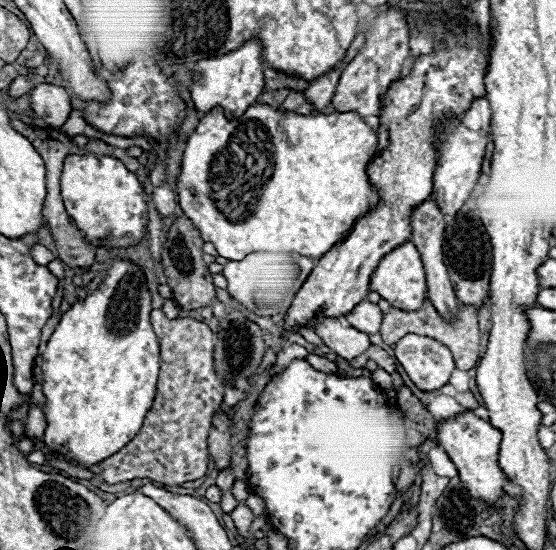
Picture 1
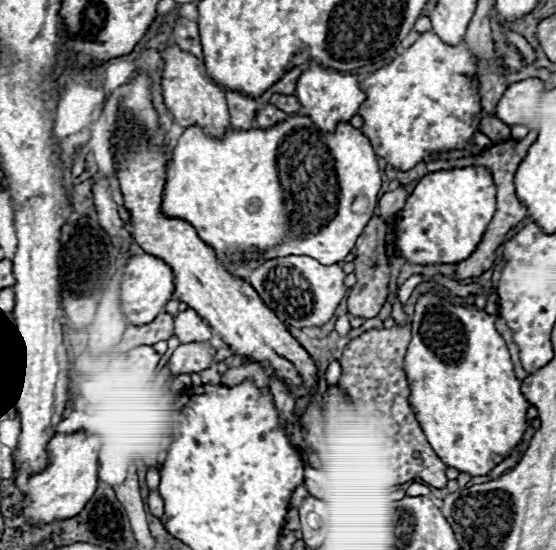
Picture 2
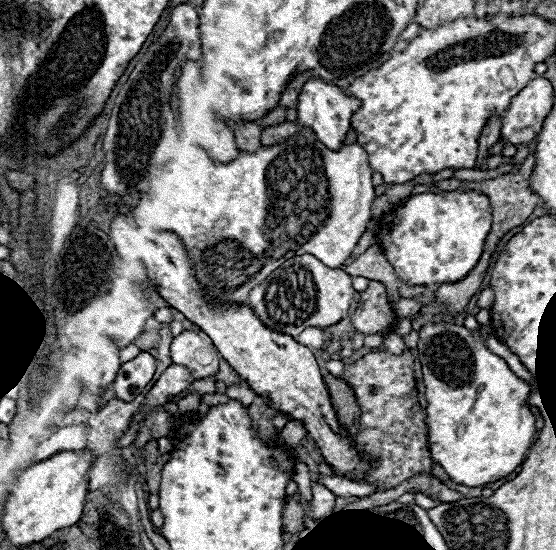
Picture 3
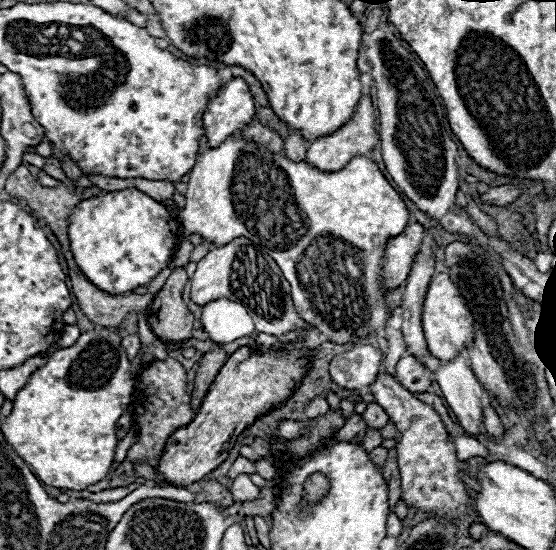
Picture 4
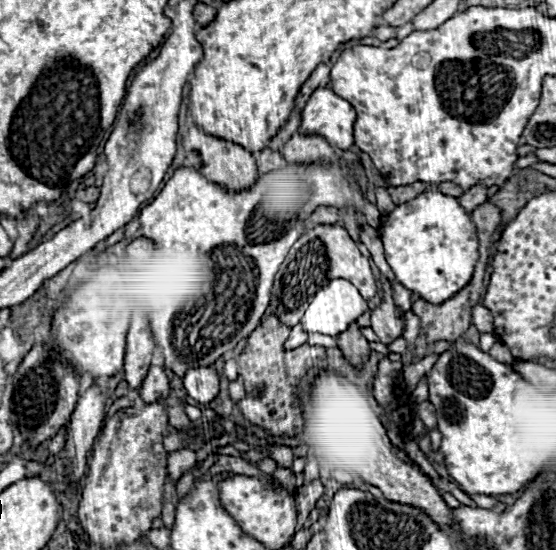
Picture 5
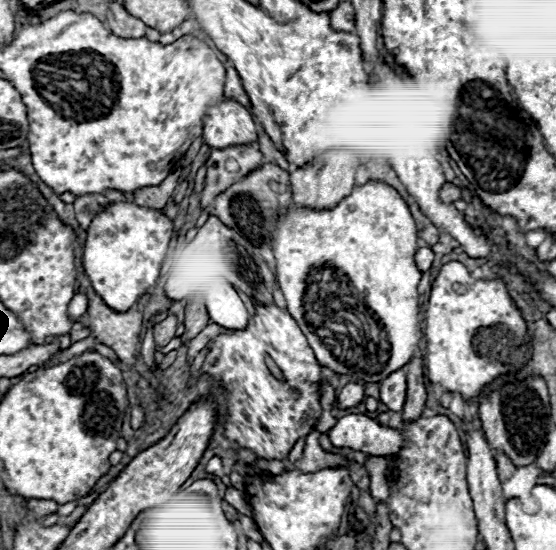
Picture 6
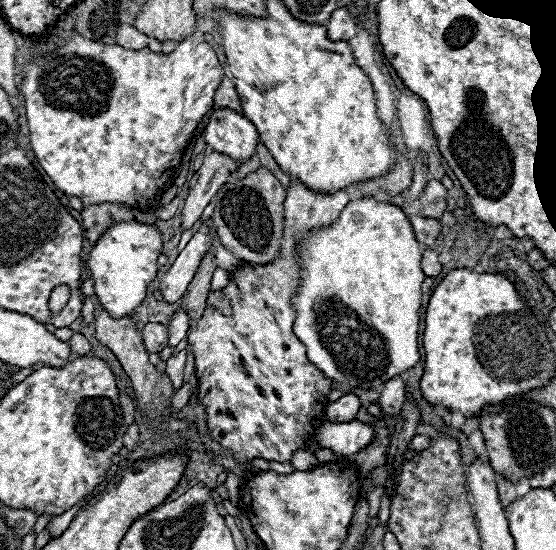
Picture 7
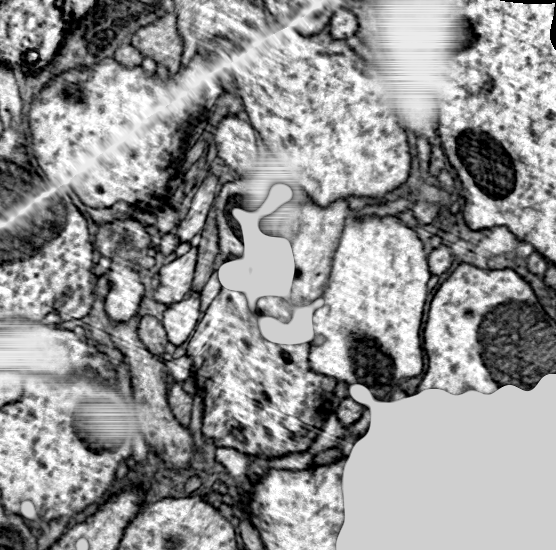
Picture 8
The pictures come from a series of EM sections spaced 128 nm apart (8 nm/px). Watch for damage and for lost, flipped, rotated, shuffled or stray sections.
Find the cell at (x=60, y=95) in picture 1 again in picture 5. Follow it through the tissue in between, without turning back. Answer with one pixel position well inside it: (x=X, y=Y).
(x=546, y=129)

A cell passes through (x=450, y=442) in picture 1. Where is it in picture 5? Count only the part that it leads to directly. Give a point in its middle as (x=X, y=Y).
(x=16, y=524)

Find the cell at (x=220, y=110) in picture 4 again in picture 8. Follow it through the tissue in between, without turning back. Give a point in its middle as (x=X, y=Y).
(x=235, y=139)

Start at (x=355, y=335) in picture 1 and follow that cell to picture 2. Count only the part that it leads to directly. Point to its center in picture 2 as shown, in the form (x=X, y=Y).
(x=193, y=358)

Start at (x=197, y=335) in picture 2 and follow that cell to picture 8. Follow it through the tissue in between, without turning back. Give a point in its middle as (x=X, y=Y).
(x=350, y=410)

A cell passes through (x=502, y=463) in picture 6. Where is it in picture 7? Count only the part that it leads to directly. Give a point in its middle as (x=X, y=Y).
(x=507, y=492)

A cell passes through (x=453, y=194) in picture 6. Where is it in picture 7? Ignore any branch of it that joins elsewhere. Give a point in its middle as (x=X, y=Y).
(x=433, y=201)

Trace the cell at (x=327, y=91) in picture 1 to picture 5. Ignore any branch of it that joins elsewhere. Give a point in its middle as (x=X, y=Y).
(x=268, y=161)

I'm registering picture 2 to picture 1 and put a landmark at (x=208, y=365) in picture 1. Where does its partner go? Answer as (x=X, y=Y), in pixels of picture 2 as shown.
(x=347, y=365)

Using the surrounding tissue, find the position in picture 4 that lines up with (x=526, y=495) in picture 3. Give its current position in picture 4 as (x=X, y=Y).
(x=26, y=490)

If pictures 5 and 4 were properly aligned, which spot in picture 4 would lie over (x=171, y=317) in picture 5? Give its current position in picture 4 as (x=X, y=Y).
(x=384, y=317)

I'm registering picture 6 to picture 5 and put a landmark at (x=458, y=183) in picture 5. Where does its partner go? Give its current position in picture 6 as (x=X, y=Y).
(x=97, y=183)

